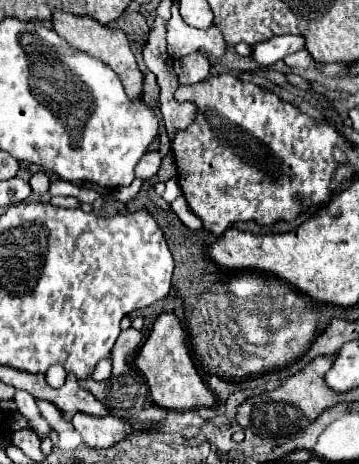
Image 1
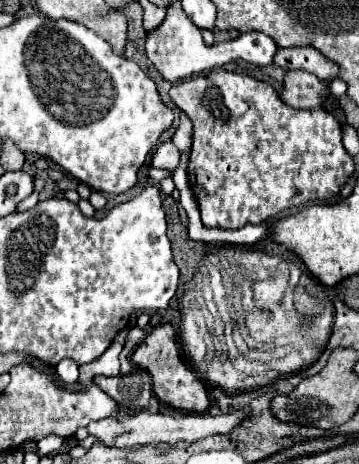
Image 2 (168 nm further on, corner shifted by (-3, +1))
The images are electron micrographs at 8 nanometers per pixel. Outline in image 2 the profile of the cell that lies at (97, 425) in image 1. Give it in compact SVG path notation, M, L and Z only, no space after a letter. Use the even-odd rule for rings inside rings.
M138 410L132 416L120 416L120 418L104 418L104 420L96 420L90 422L88 434L94 436L98 442L106 444L106 446L114 446L114 448L134 448L138 444L176 444L176 442L196 442L200 438L212 436L212 434L226 434L230 432L236 424L242 422L246 414L240 412L232 412L232 414L220 414L220 416L212 416L212 414L186 414L186 416L168 416L168 414L152 414L148 410Z

